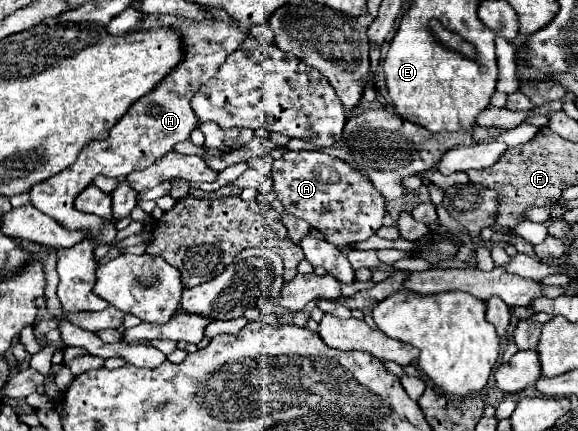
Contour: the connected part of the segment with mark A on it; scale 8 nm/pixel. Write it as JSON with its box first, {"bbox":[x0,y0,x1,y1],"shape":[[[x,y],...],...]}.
{"bbox":[273,152,385,246],"shape":[[[283,152],[283,156],[273,162],[273,182],[273,190],[283,202],[285,212],[295,214],[309,222],[309,226],[321,230],[335,246],[367,240],[383,226],[385,198],[365,174],[325,152]]]}

